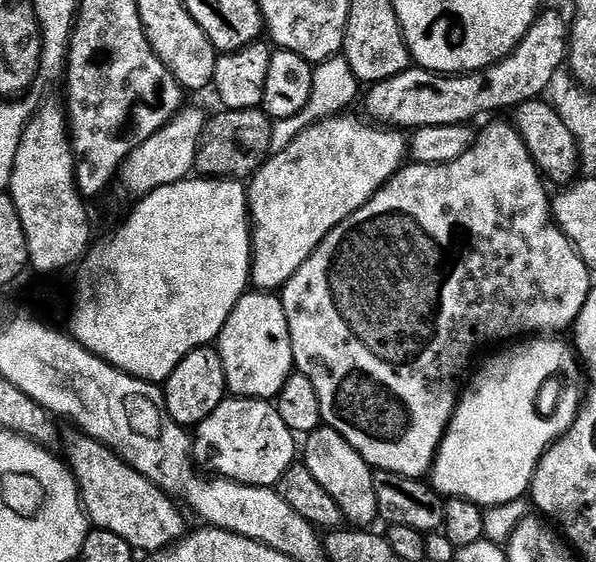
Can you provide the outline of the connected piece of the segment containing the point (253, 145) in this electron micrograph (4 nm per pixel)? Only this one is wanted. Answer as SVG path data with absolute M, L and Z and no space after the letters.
M261 108L221 110L218 113L214 120L212 117L206 123L205 133L201 136L201 145L197 151L196 171L205 178L228 178L230 180L244 181L246 178L252 177L253 173L259 171L262 164L269 159L274 121L270 120L267 113Z

